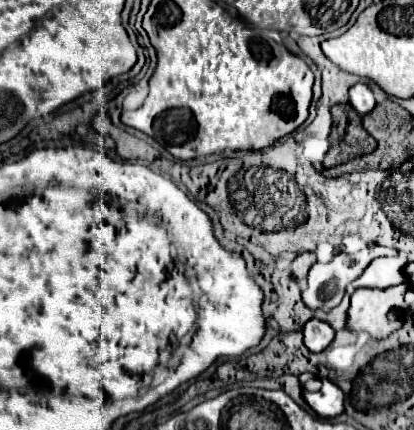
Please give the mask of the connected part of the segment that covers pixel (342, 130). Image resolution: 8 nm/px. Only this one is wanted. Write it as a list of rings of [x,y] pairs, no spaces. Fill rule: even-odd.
[[[335,105],[331,109],[333,129],[329,135],[331,149],[327,155],[329,165],[337,165],[353,159],[355,155],[371,153],[375,149],[375,139],[363,129],[361,117],[353,113],[349,105]]]

